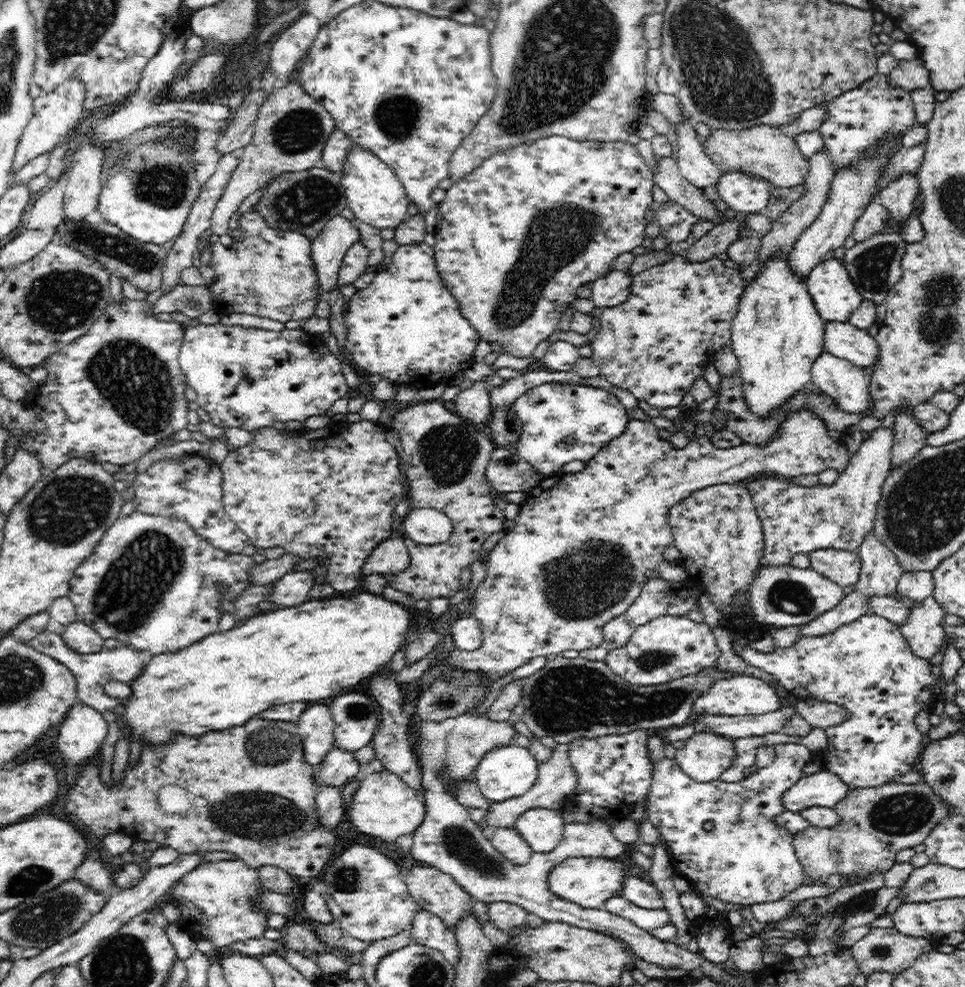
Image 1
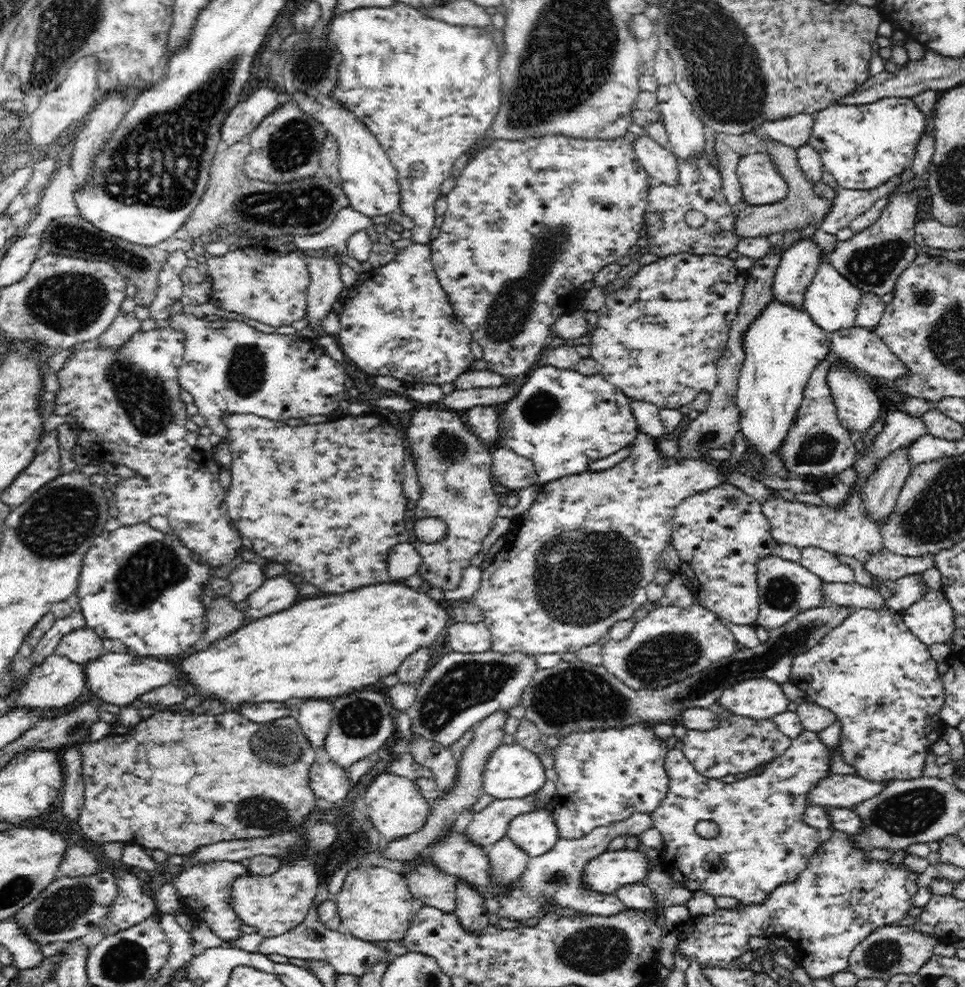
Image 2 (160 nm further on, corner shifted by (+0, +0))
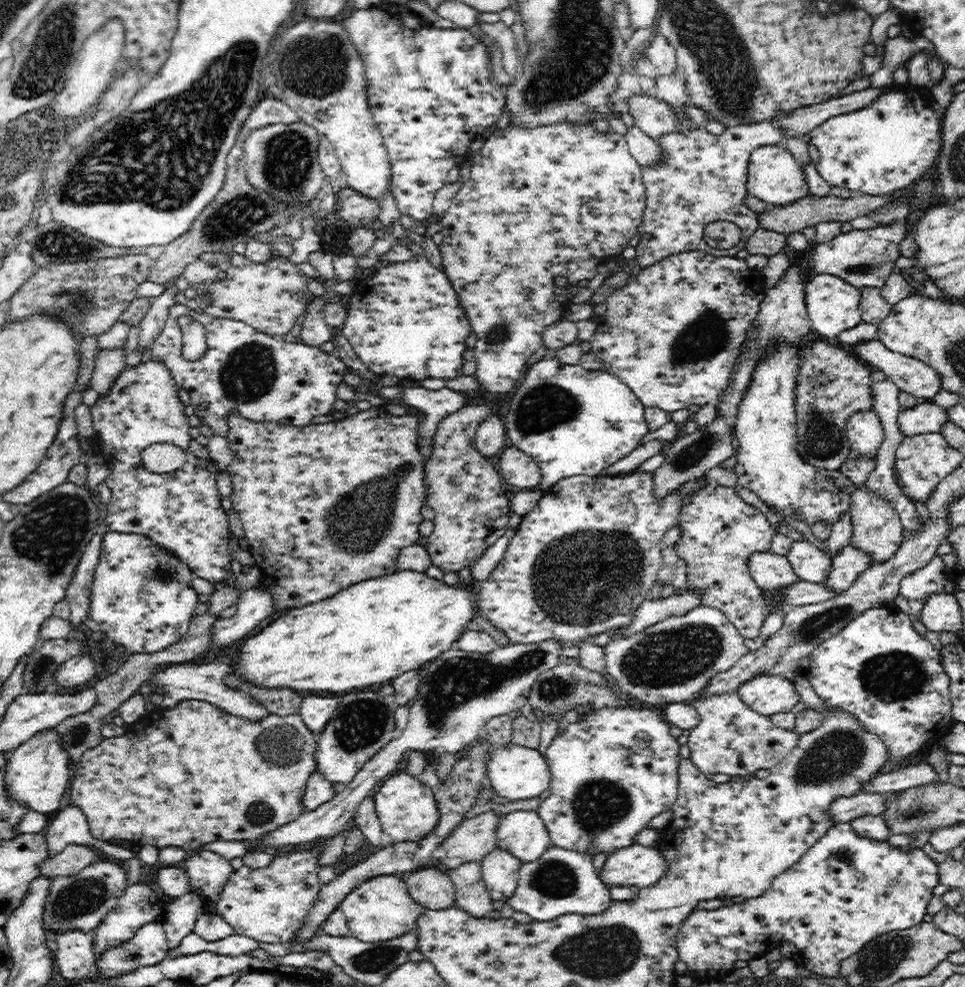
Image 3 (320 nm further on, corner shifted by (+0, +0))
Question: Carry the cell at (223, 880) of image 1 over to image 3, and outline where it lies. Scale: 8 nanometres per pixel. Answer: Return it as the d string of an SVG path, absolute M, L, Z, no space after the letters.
M199 849L182 862L188 884L197 890L211 908L218 902L230 875L235 871L230 865L231 860L206 849Z

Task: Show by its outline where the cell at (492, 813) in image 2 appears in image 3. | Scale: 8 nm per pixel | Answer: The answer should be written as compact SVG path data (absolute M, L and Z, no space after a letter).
M489 810L473 818L465 818L462 824L456 827L455 830L443 840L442 844L440 844L442 848L446 850L446 856L439 860L439 864L454 869L468 861L482 860L486 853L492 852L497 848L497 844L495 843L497 839L497 828L499 820L502 817L503 816L498 815L493 810Z

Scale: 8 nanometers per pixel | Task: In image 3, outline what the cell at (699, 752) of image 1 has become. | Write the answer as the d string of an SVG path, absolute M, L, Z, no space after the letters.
M737 691L702 698L691 706L700 715L700 724L688 735L690 760L705 775L719 772L729 776L746 776L762 768L771 769L798 744L798 733L777 728L770 718L747 708Z

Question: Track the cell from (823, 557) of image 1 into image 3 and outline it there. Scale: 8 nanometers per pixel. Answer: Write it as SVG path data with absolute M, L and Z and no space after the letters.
M795 540L786 556L802 581L821 583L830 578L833 557L823 545L811 540Z

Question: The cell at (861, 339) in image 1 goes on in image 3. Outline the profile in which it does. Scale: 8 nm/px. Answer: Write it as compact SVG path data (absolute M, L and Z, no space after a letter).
M876 338L852 345L854 345L853 351L856 356L855 358L864 362L865 366L884 372L900 390L914 395L918 400L929 401L940 392L940 378L937 378L936 371L932 370L932 367L928 366L928 364L900 354L899 352L892 352Z

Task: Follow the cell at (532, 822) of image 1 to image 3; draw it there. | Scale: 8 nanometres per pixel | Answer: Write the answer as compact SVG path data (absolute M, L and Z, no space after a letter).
M517 810L504 815L498 823L497 848L507 849L523 864L538 860L551 844L551 835L536 811Z

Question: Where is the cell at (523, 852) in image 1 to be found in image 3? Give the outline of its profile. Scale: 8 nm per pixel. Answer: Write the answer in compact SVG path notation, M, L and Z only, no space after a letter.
M496 848L486 853L479 862L482 880L491 899L502 900L506 903L519 882L522 860L507 849Z

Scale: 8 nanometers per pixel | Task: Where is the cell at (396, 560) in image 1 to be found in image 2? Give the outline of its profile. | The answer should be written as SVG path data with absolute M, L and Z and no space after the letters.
M400 542L388 552L386 563L390 580L400 581L417 573L421 566L421 558L416 547L412 547L412 542Z

